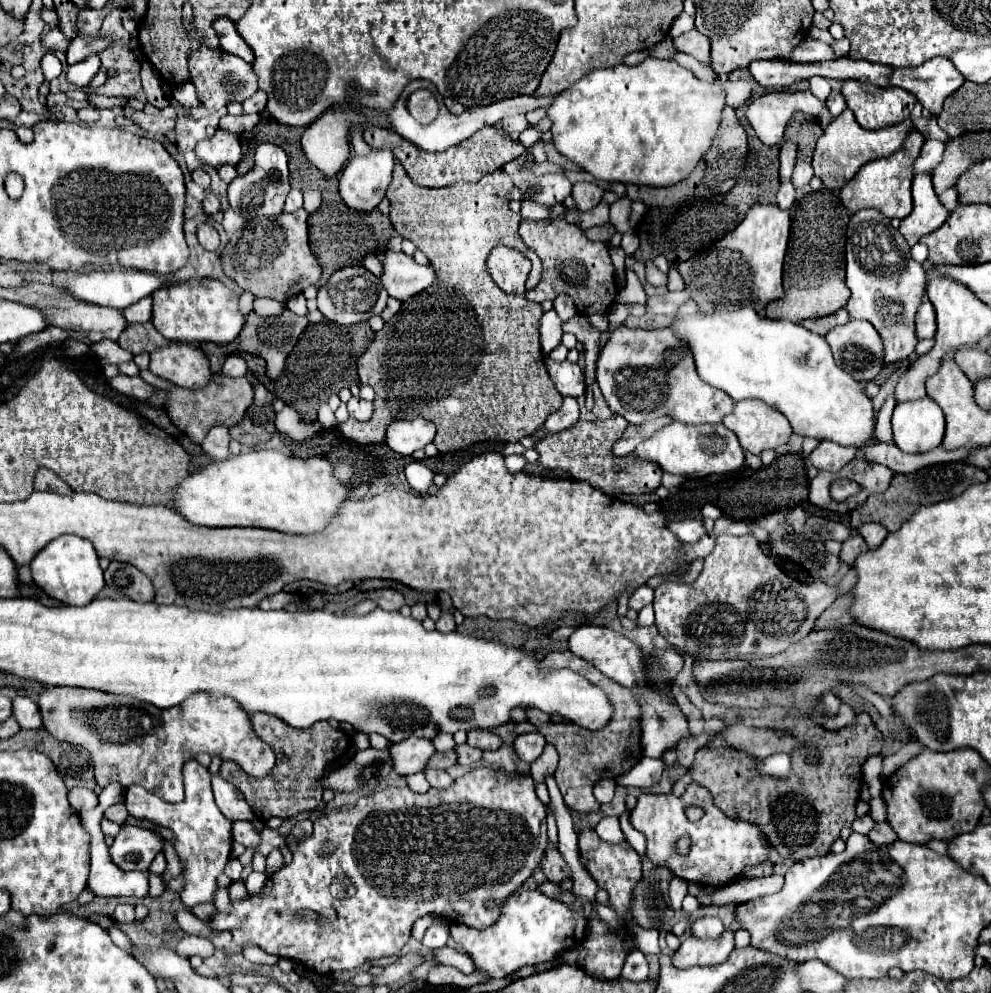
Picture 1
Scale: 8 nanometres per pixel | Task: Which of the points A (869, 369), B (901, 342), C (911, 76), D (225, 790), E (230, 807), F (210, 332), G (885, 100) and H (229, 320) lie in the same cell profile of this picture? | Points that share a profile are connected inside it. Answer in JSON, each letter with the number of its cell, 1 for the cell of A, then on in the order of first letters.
{"A":1,"B":2,"C":3,"D":4,"E":4,"F":5,"G":6,"H":5}

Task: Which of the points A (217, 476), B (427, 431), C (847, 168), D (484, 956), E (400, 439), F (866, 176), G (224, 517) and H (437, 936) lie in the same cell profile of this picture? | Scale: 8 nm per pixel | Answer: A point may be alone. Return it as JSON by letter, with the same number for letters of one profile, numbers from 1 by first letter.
{"A":1,"B":2,"C":3,"D":4,"E":2,"F":5,"G":1,"H":6}

